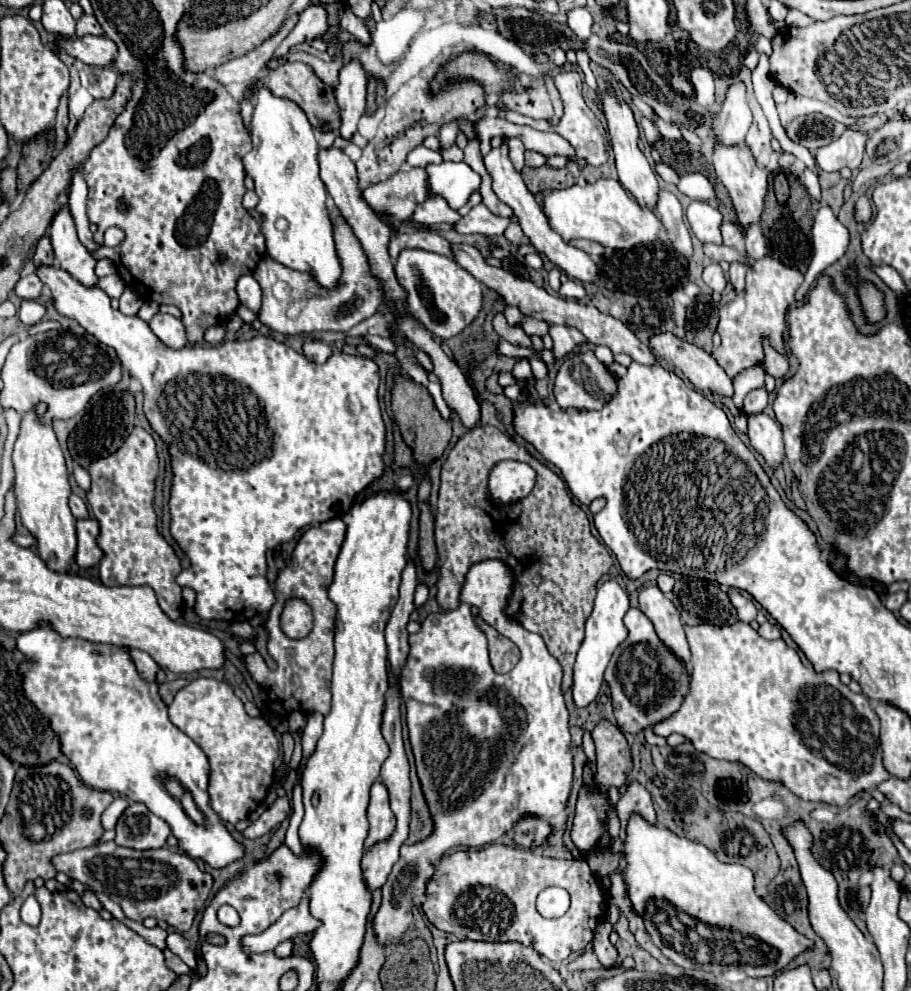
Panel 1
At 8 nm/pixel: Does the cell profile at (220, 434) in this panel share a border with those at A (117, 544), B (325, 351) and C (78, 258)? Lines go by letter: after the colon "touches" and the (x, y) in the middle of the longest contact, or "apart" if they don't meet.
A: touches (176, 578)
B: touches (314, 360)
C: touches (74, 277)

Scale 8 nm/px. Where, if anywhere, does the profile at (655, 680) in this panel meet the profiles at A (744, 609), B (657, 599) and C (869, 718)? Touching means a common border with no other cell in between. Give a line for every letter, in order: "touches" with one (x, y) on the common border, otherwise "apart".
A: apart
B: touches (660, 639)
C: touches (680, 704)

